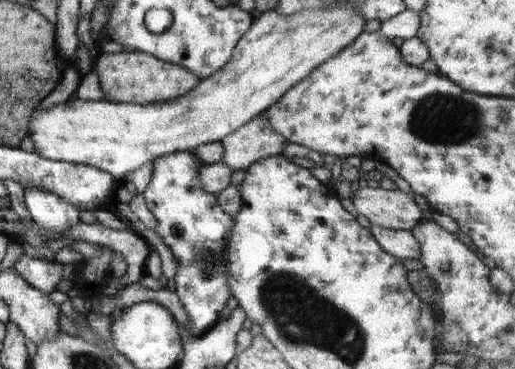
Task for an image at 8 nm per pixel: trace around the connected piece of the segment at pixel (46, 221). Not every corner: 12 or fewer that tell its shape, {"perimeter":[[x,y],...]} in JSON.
{"perimeter":[[28,189],[34,222],[55,239],[80,222],[80,210],[44,189]]}

